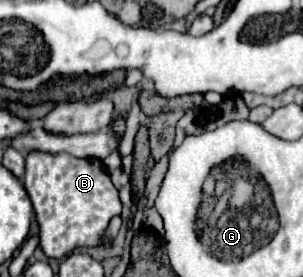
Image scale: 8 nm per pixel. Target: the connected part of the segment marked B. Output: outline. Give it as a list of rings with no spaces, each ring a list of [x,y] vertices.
[[[40,153],[26,155],[24,189],[34,205],[40,223],[40,247],[48,257],[64,259],[74,247],[94,247],[100,243],[108,221],[120,215],[122,203],[118,189],[98,159],[76,159],[68,153]]]

